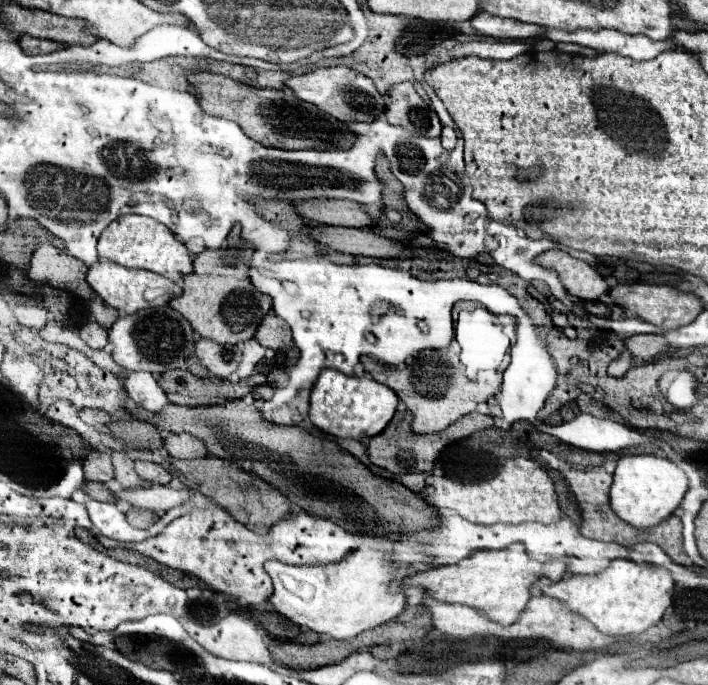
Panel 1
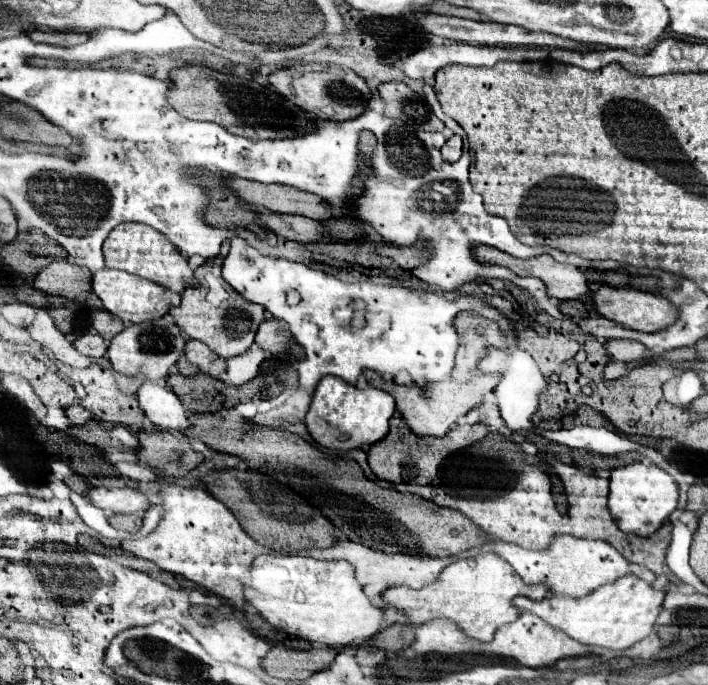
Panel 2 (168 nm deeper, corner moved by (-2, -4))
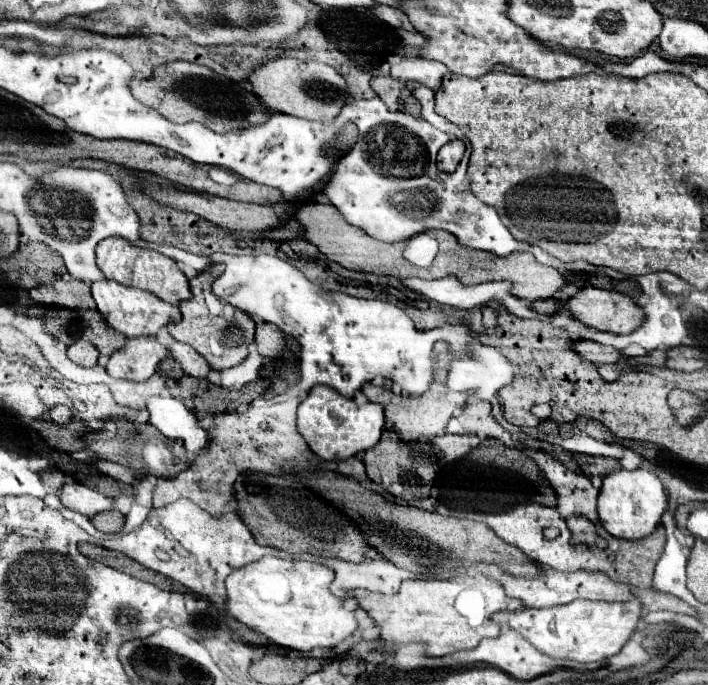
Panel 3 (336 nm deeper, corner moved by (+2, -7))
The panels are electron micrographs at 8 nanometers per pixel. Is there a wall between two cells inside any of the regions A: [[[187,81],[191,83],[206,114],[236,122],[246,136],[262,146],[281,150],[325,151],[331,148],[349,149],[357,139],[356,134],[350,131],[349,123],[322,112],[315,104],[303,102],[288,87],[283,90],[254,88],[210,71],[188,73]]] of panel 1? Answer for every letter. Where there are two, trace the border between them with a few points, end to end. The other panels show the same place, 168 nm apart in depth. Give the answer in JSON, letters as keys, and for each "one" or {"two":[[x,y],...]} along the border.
{"A":"one"}

